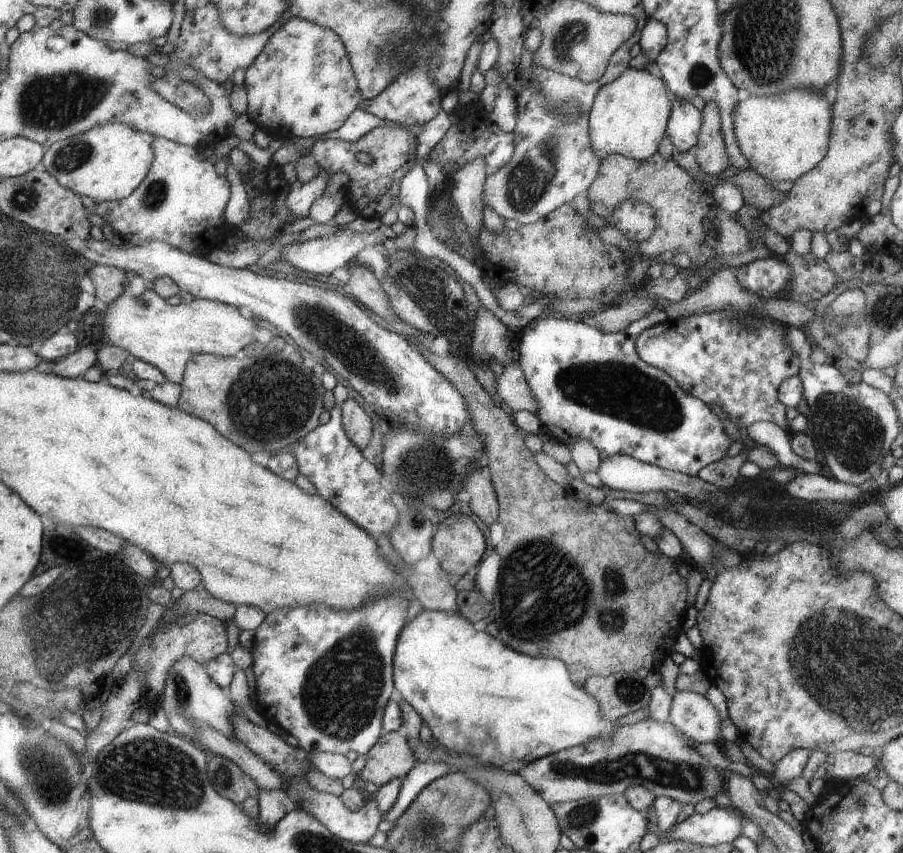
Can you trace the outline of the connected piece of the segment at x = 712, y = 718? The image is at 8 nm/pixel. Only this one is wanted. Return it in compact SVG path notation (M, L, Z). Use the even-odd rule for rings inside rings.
M676 690L671 699L668 721L692 741L713 743L721 739L717 710L703 695Z

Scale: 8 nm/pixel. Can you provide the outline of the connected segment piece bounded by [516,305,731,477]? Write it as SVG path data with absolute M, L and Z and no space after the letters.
M659 305L615 333L604 333L590 323L564 317L537 317L528 326L517 330L516 362L537 401L535 415L541 421L541 431L567 446L579 439L588 440L601 461L623 454L642 463L692 477L699 469L723 458L731 444L731 436L727 434L731 424L713 414L706 403L687 394L666 372L639 358L634 345L637 335L645 327L666 319L667 315Z

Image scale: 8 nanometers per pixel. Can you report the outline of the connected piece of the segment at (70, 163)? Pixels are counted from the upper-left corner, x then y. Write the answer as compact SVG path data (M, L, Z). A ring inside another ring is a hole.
M125 122L99 125L86 133L79 133L74 137L54 142L46 150L41 165L60 182L61 186L71 189L78 195L88 196L94 202L120 201L133 193L146 177L154 158L153 140L152 134L135 130Z

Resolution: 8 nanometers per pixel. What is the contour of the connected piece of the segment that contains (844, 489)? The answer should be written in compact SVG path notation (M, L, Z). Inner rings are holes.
M797 472L784 484L787 494L793 499L811 501L851 501L857 502L861 487L826 479L822 475Z

